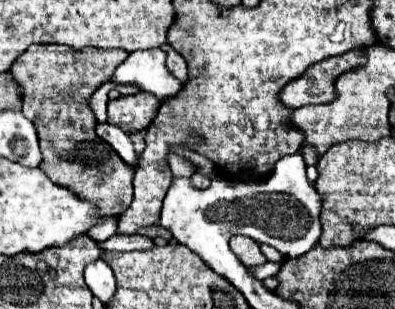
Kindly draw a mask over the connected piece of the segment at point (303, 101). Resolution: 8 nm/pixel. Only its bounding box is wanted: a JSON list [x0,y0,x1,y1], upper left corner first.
[281,48,367,108]

